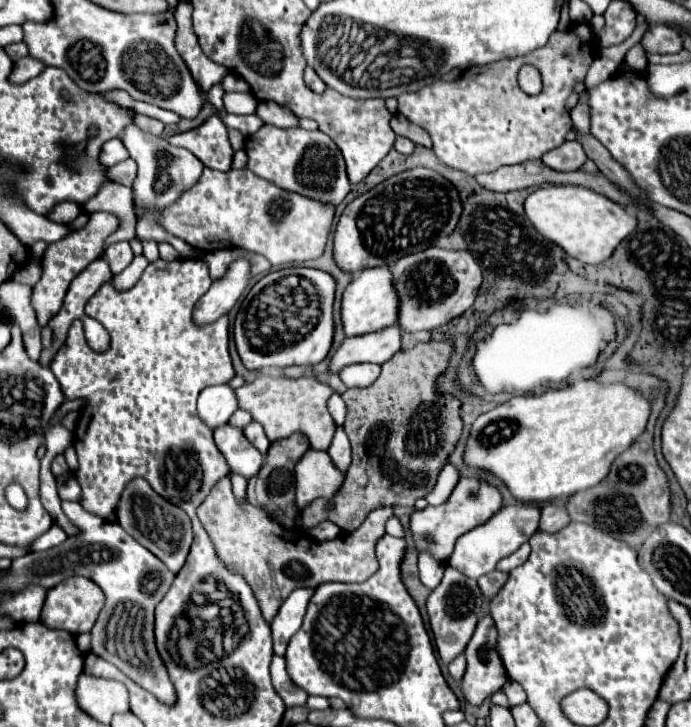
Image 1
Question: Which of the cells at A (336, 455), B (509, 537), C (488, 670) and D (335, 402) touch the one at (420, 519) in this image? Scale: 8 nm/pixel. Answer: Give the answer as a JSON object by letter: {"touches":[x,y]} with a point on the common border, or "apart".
{"A":"apart","B":{"touches":[470,530]},"C":"apart","D":"apart"}

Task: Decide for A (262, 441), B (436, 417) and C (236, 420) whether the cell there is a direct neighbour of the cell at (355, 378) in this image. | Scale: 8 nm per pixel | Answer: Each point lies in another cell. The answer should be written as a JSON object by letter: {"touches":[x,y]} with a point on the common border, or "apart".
{"A":"apart","B":{"touches":[370,384]},"C":"apart"}

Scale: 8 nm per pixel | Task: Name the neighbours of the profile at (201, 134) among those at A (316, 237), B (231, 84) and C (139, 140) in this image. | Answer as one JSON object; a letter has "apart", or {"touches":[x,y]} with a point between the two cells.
{"A":{"touches":[217,169]},"B":"apart","C":{"touches":[187,150]}}

